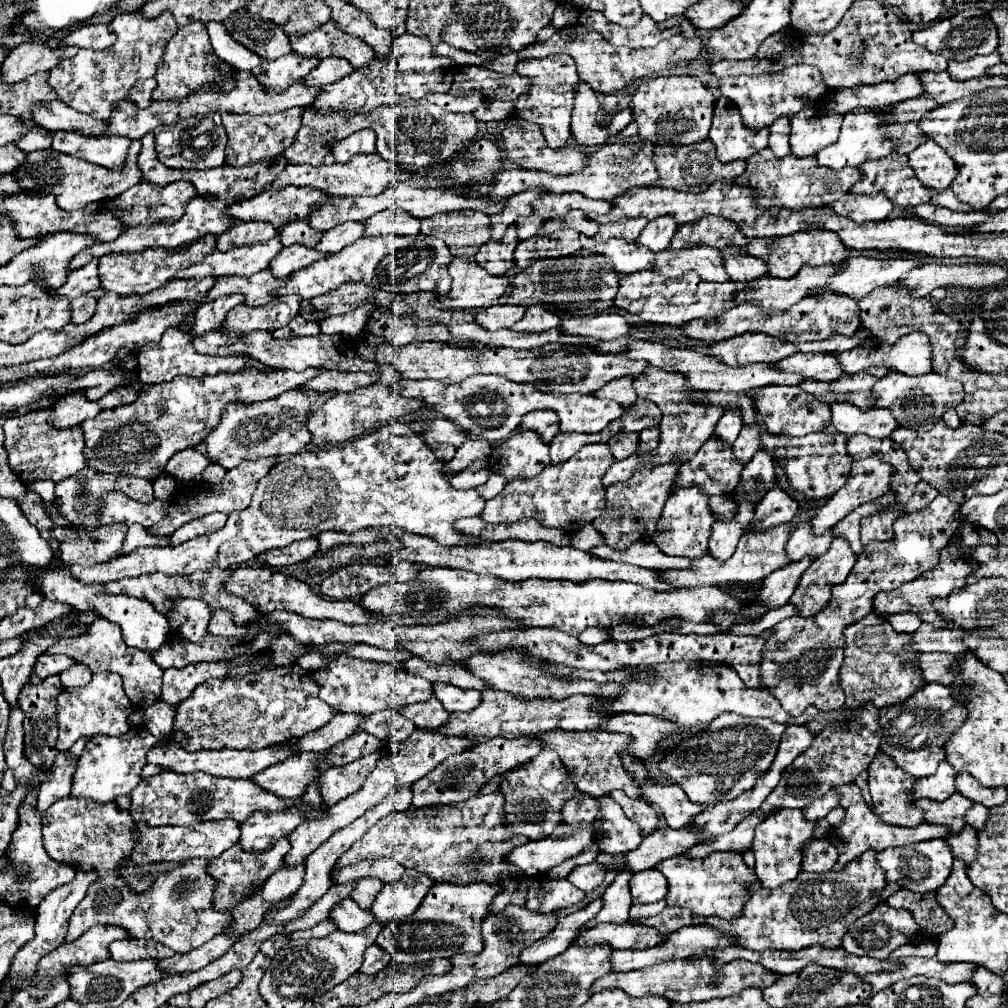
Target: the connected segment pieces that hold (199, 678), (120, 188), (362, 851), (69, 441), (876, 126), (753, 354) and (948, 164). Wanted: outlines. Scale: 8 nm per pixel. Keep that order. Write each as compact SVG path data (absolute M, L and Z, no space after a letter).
M221 661L219 663L193 663L183 669L175 669L175 667L165 669L161 699L171 705L179 705L193 693L197 685L201 685L203 681L211 677L217 677L217 679L223 677L227 669L229 665L223 665Z
M139 139L131 141L125 165L121 169L117 169L117 171L93 165L89 161L81 161L77 157L71 157L71 155L55 153L53 149L33 151L33 153L27 155L27 161L23 161L23 165L15 171L15 177L19 177L19 185L25 191L31 191L31 193L37 193L37 195L39 193L53 193L53 195L57 195L57 205L61 209L67 209L67 211L83 209L91 201L113 199L119 193L131 189L133 185L137 185L141 181L143 173L141 173L139 165L137 165L139 151L141 151L141 141Z
M487 793L453 805L421 809L411 805L407 811L389 813L379 819L359 841L355 841L353 847L337 859L333 869L359 863L361 859L393 857L403 867L427 873L433 881L451 881L459 885L483 881L499 887L499 893L489 905L489 911L497 915L507 905L523 907L527 901L531 879L507 861L507 855L527 841L529 837L525 835L511 835L511 825L507 823L505 813L505 797L501 793Z
M33 411L9 417L3 425L3 431L5 431L5 449L9 453L9 467L13 473L17 473L17 477L23 483L31 483L37 479L51 479L57 483L61 479L79 473L79 469L87 467L87 459L83 453L85 441L79 425L71 429L55 429L49 421L37 423Z
M853 109L845 115L843 127L841 127L841 135L833 145L823 147L817 153L817 161L823 167L829 169L843 169L843 167L859 167L863 165L867 159L879 159L879 157L887 157L893 151L891 139L885 137L885 129L887 129L887 113L883 111L871 111L871 109Z
M743 333L743 335L715 343L709 351L709 355L719 357L719 361L735 367L757 363L757 361L777 363L795 353L797 353L795 343L779 341L777 337L765 335L765 333Z
M927 139L909 153L909 165L913 167L919 181L935 189L949 187L957 177L957 165L933 139Z

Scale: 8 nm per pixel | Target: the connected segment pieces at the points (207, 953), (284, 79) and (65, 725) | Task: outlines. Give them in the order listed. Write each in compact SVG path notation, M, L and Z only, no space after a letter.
M223 931L223 933L215 935L211 941L203 943L201 947L191 949L189 953L175 953L173 957L159 961L159 967L161 969L167 969L171 975L175 975L175 973L189 973L189 971L201 969L209 961L213 961L215 957L219 957L227 949L231 949L231 945L235 941L239 941L239 935L233 935L229 931Z
M291 51L289 55L279 57L275 61L261 61L253 69L253 75L267 89L285 89L285 85L291 85L293 81L305 77L311 69L315 69L319 61L321 59L317 55L305 57L305 55Z
M95 673L89 685L83 685L79 689L63 689L57 695L57 723L59 723L57 749L67 751L79 737L95 737L95 735L121 737L131 729L129 715L133 711L137 711L137 707L131 705L131 701L127 701L119 675Z

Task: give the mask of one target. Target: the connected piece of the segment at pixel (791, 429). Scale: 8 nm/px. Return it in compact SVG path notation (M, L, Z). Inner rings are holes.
M779 385L763 387L755 395L755 407L761 413L767 431L777 433L777 435L799 437L799 435L807 435L807 433L813 433L813 431L823 431L829 425L829 419L831 419L829 405L811 397L801 387L779 387Z

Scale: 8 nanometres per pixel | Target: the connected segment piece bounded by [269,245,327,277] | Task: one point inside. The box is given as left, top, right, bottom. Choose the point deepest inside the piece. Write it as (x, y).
(295, 257)

